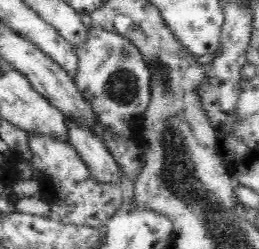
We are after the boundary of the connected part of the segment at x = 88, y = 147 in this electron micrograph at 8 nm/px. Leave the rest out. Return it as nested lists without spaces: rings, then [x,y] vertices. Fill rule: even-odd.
[[[66,119],[66,124],[68,124],[68,141],[88,166],[90,175],[100,183],[120,185],[117,161],[101,137],[73,119]]]

